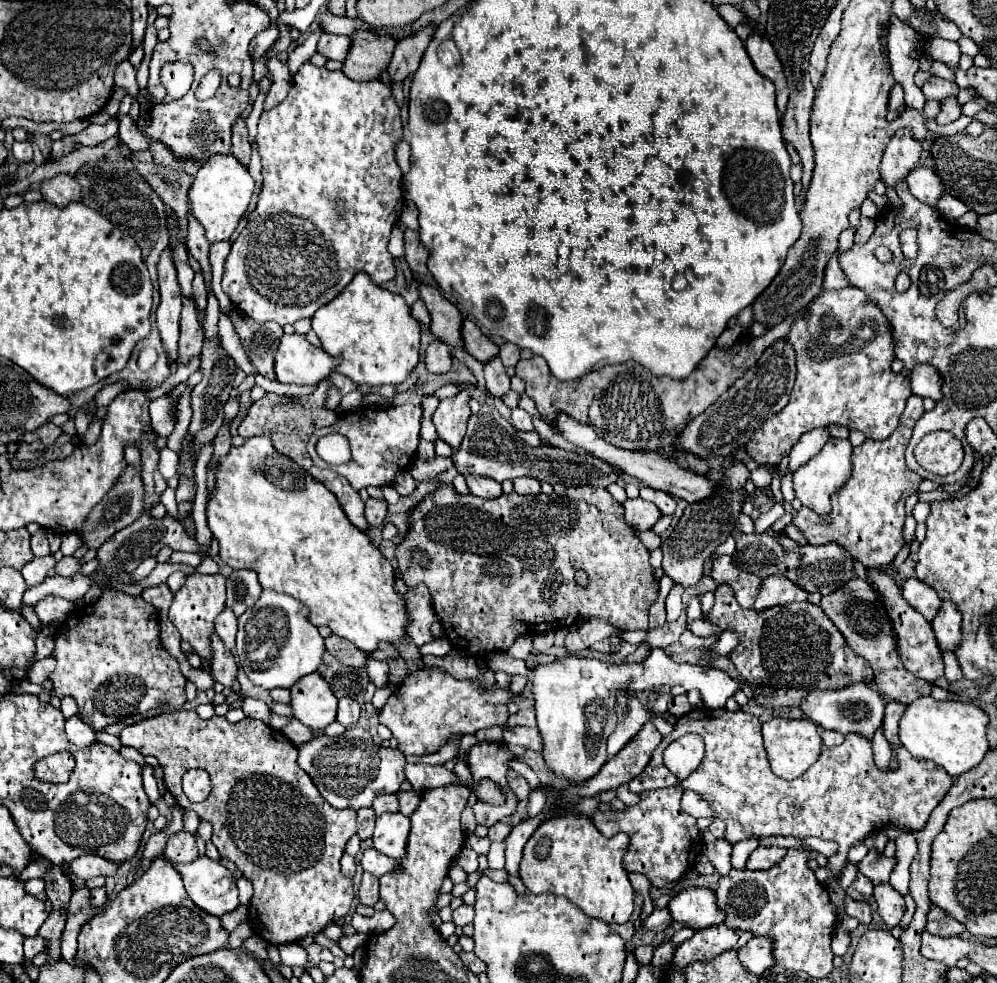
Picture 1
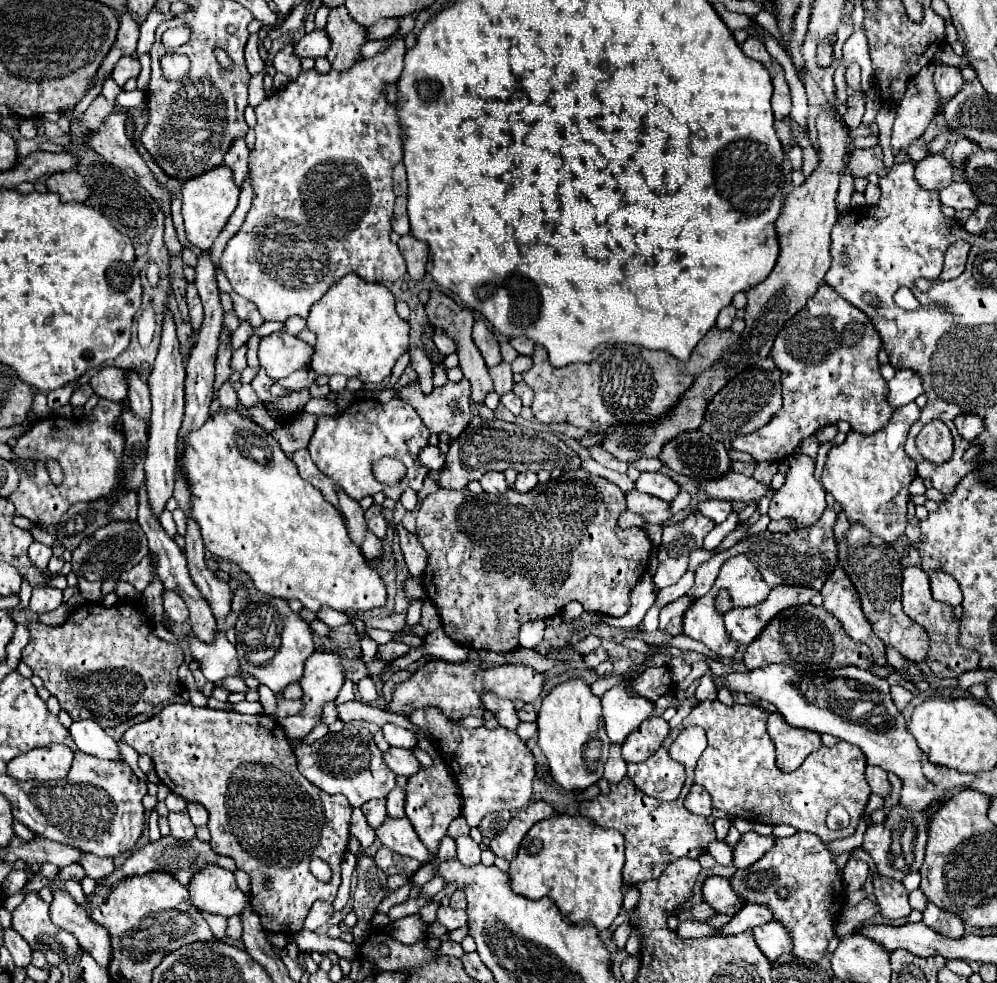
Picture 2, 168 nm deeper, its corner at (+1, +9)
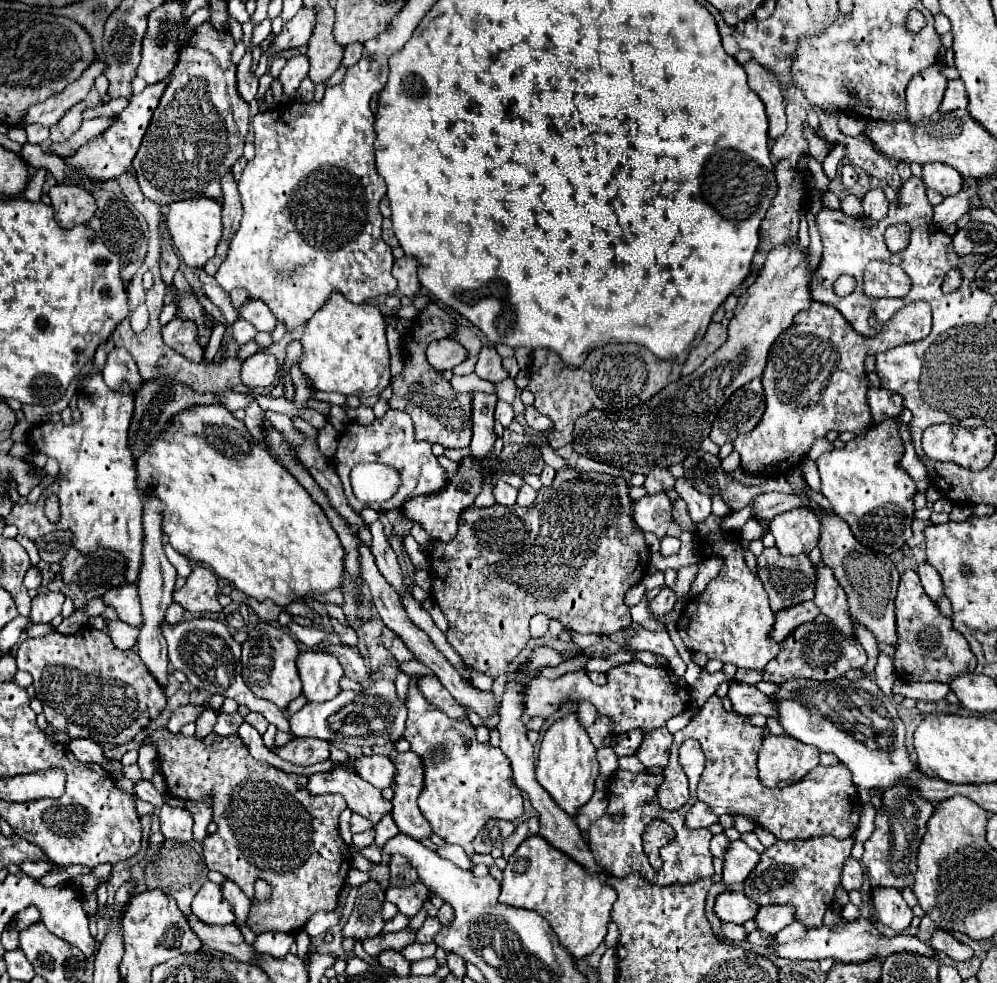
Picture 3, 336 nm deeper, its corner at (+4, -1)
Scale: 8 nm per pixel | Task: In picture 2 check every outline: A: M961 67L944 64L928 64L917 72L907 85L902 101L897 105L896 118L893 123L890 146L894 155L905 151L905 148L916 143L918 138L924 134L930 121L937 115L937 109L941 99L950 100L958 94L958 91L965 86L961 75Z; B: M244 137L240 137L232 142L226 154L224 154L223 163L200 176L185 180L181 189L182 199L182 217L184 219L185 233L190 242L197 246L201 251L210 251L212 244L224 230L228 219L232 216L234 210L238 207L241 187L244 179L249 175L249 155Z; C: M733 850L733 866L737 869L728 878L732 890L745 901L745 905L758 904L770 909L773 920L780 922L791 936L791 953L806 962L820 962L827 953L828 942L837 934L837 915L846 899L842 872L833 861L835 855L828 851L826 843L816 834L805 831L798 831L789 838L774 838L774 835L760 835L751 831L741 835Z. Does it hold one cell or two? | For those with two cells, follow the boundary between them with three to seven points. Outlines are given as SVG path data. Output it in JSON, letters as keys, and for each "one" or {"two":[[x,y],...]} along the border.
{"A":{"two":[[935,66],[932,74],[932,87],[941,98]]},"B":{"two":[[223,163],[231,170],[232,179],[240,187]]},"C":{"two":[[776,838],[769,849],[757,860],[746,867],[737,869]]}}

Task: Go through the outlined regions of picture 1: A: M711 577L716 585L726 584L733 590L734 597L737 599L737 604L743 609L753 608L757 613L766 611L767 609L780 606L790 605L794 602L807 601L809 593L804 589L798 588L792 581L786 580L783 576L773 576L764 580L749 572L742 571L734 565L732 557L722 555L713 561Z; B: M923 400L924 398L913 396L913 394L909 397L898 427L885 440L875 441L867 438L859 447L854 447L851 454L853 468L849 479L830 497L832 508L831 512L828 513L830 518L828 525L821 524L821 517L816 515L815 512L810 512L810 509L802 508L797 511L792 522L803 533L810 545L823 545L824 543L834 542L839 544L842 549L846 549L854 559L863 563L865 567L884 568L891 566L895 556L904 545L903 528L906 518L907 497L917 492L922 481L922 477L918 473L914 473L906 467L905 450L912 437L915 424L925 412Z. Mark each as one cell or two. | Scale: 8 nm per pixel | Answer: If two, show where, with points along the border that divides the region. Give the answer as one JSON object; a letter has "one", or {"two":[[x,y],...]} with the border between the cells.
{"A":{"two":[[763,580],[759,594],[755,598],[752,607]]},"B":"one"}

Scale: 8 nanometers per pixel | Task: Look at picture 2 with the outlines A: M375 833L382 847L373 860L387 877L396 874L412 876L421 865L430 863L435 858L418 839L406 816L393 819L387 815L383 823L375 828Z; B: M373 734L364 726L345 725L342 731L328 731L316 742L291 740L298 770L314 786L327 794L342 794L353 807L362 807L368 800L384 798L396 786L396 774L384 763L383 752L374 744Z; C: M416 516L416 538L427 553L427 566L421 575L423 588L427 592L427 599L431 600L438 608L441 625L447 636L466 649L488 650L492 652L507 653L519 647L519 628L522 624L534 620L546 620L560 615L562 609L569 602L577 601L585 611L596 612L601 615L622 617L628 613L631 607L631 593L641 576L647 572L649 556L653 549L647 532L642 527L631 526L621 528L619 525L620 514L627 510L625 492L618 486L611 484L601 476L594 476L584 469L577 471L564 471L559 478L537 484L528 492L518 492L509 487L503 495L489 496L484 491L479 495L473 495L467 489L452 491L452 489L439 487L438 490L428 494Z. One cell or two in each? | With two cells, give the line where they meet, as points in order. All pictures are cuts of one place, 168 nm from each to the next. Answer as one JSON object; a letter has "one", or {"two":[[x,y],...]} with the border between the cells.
{"A":{"two":[[382,847],[414,858],[420,865]]},"B":"one","C":"one"}

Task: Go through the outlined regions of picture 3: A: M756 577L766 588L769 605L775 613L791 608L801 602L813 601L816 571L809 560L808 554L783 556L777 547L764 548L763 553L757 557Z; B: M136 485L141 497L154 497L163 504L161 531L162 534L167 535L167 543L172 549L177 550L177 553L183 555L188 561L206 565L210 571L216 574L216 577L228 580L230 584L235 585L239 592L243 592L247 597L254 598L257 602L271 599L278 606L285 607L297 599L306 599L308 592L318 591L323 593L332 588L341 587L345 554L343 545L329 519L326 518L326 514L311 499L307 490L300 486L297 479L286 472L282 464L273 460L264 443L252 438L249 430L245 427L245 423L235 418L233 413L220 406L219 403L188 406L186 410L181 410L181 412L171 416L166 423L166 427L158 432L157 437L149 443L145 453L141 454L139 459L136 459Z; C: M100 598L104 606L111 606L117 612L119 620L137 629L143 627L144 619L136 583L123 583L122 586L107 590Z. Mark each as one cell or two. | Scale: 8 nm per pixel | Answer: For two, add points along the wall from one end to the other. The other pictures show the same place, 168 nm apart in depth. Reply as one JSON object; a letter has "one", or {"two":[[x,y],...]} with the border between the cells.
{"A":"one","B":"one","C":"one"}

